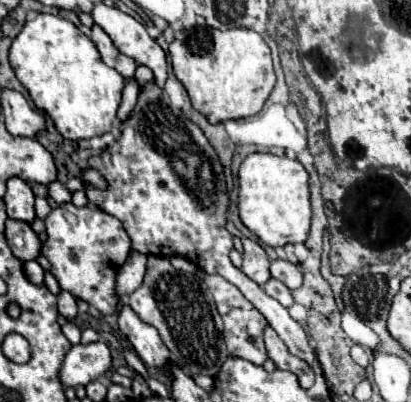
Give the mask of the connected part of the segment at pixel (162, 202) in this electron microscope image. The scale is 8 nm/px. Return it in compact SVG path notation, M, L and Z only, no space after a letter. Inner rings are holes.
M153 81L145 85L145 89L139 93L137 105L131 113L131 119L125 123L117 125L117 141L111 149L103 151L99 157L89 159L89 167L95 167L101 171L101 175L107 179L109 187L105 191L95 189L95 187L85 187L89 205L103 209L105 213L117 217L123 223L123 229L127 231L133 249L143 253L143 255L163 255L163 257L173 257L181 255L201 267L205 273L217 273L229 283L233 283L267 319L267 323L277 331L277 335L283 339L287 345L289 353L295 357L307 361L311 367L319 367L315 351L307 343L307 333L305 329L291 319L287 309L265 295L265 291L251 281L249 277L243 275L241 269L233 267L229 261L229 251L233 249L233 235L225 229L225 221L229 219L229 195L225 187L225 175L223 167L219 163L217 153L205 139L203 131L189 121L177 107L171 105L167 93L159 89Z

